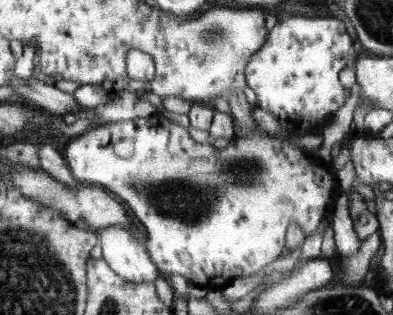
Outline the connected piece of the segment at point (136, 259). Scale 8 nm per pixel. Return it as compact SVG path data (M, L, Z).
M81 219L74 226L96 235L103 259L116 274L133 283L154 283L160 271L149 257L146 247L129 230L119 226L93 229Z

